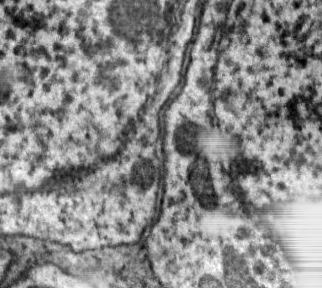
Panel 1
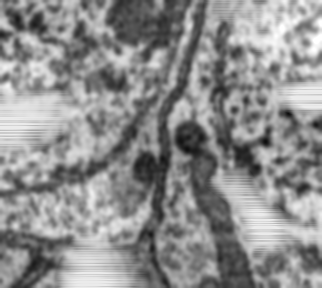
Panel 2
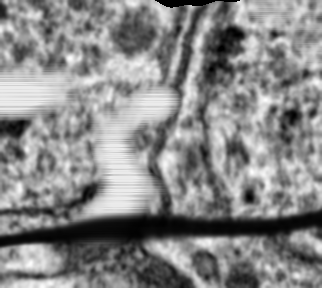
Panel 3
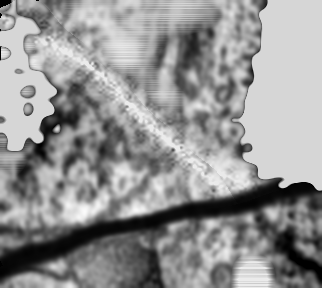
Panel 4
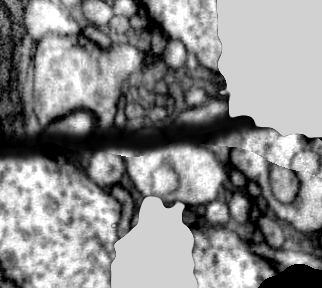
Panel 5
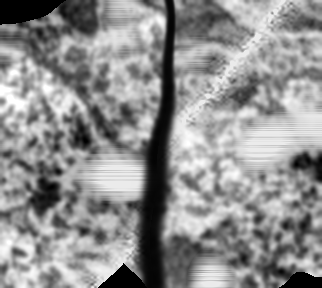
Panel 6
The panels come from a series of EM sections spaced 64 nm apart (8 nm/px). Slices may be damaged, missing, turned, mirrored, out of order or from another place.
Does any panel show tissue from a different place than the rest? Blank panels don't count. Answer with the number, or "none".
5

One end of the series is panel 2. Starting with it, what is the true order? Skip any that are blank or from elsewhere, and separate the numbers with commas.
2, 1, 6, 3, 4

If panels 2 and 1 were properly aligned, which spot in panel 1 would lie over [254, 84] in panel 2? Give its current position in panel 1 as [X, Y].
[254, 84]

